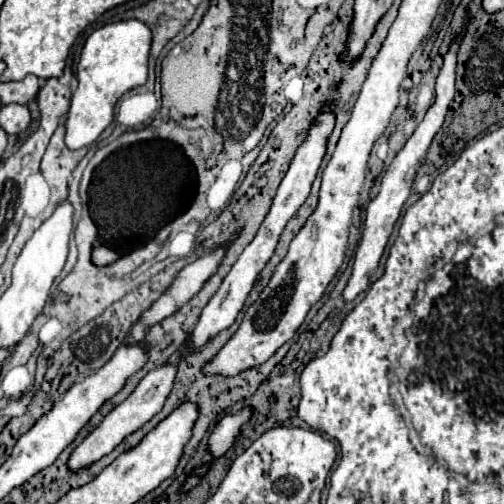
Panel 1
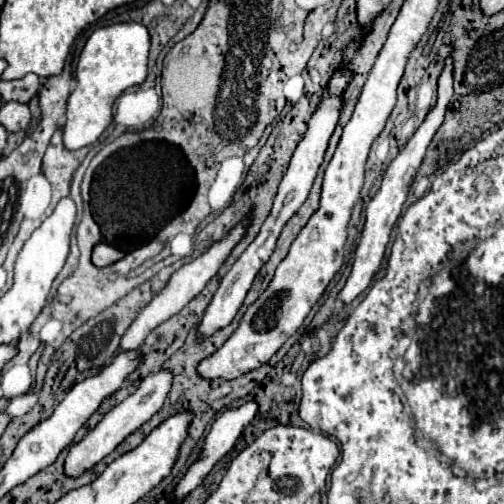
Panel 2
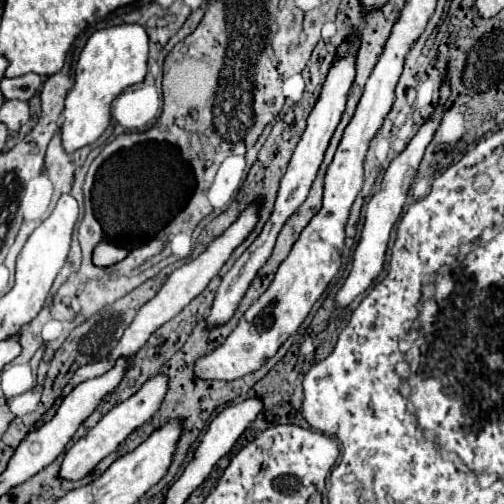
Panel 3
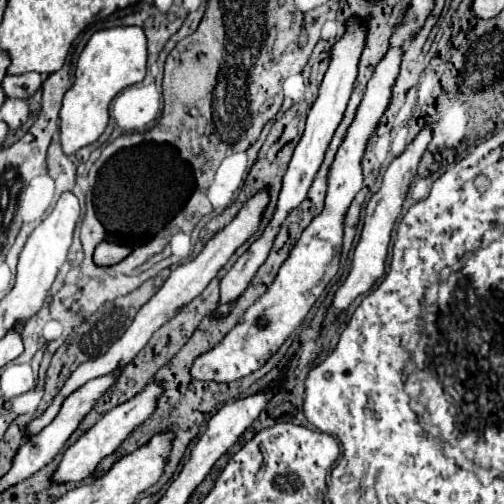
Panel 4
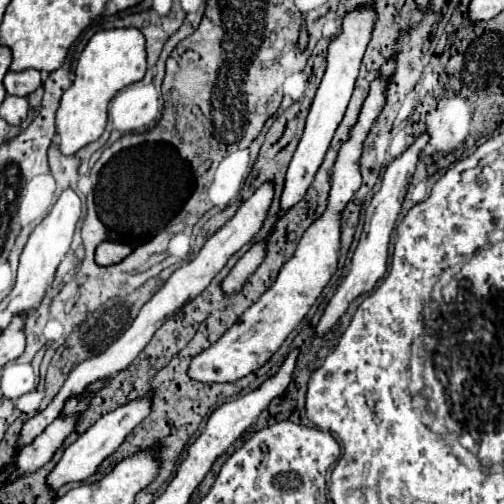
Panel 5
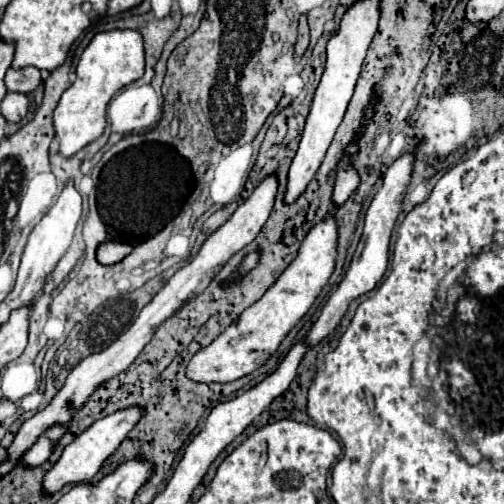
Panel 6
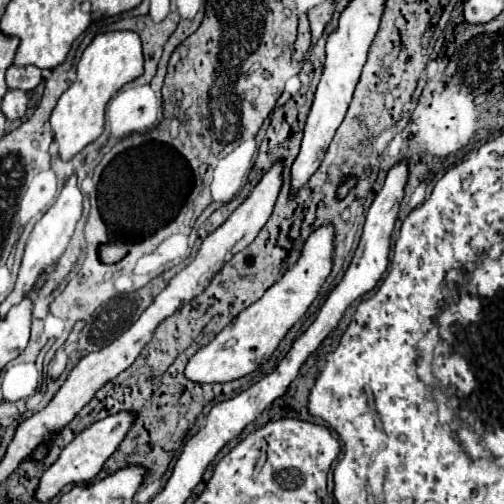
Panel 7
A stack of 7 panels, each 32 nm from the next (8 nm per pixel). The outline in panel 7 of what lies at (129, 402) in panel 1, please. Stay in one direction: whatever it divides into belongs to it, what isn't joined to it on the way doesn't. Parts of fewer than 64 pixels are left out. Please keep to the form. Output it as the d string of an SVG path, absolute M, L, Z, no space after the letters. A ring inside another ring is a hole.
M120 412L114 416L108 416L104 420L98 420L96 424L92 424L90 428L86 428L84 432L76 434L74 440L60 452L58 460L42 474L40 484L36 488L34 498L38 502L48 502L52 500L64 486L68 484L78 484L78 482L90 482L104 466L104 462L114 454L114 450L118 448L118 444L124 440L126 432L130 430L130 424L134 420L134 414L130 412Z

